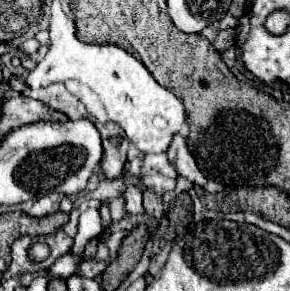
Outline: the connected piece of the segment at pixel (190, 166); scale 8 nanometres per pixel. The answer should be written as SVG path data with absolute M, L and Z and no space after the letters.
M176 134L176 140L172 140L172 144L170 144L170 148L168 148L168 160L170 160L170 164L176 168L176 172L182 176L182 178L186 178L186 180L190 180L192 184L196 184L196 186L206 186L206 176L198 170L198 166L196 166L196 160L194 160L194 156L190 154L190 150L188 150L188 146L186 146L186 138L182 138L180 134Z

